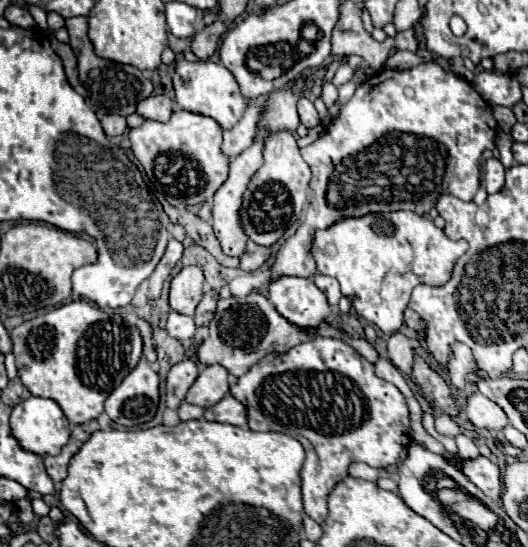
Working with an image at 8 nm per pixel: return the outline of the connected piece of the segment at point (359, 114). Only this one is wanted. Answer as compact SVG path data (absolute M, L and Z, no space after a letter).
M420 64L410 70L382 70L364 80L326 132L302 148L302 158L312 168L310 206L296 234L278 250L270 266L270 280L282 276L310 278L316 274L316 260L310 256L310 248L318 228L330 228L344 218L358 218L370 212L412 210L426 214L440 194L452 194L470 202L480 188L480 156L484 150L494 150L494 138L496 120L490 104L484 102L464 78L454 76L438 64Z

